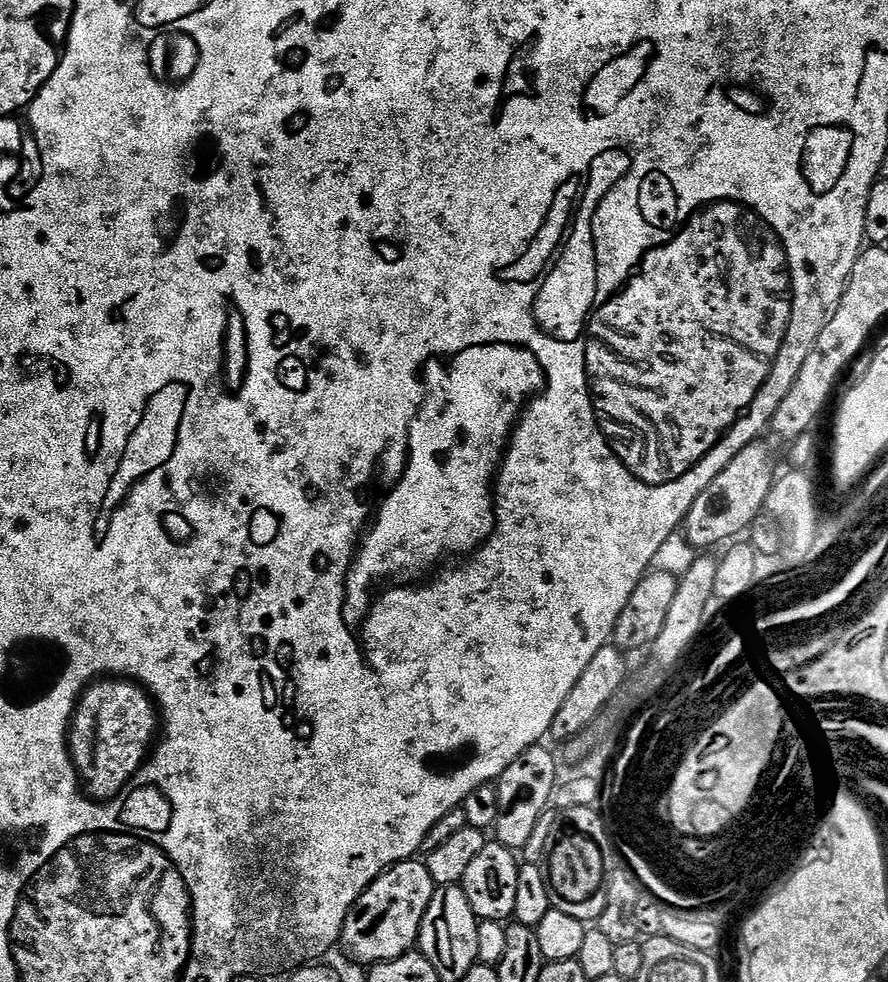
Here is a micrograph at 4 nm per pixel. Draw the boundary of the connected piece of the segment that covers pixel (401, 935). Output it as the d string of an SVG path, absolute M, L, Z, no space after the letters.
M413 858L393 864L356 900L344 923L340 944L363 966L380 964L413 951L420 939L422 918L430 906L437 885L430 878L427 863Z

